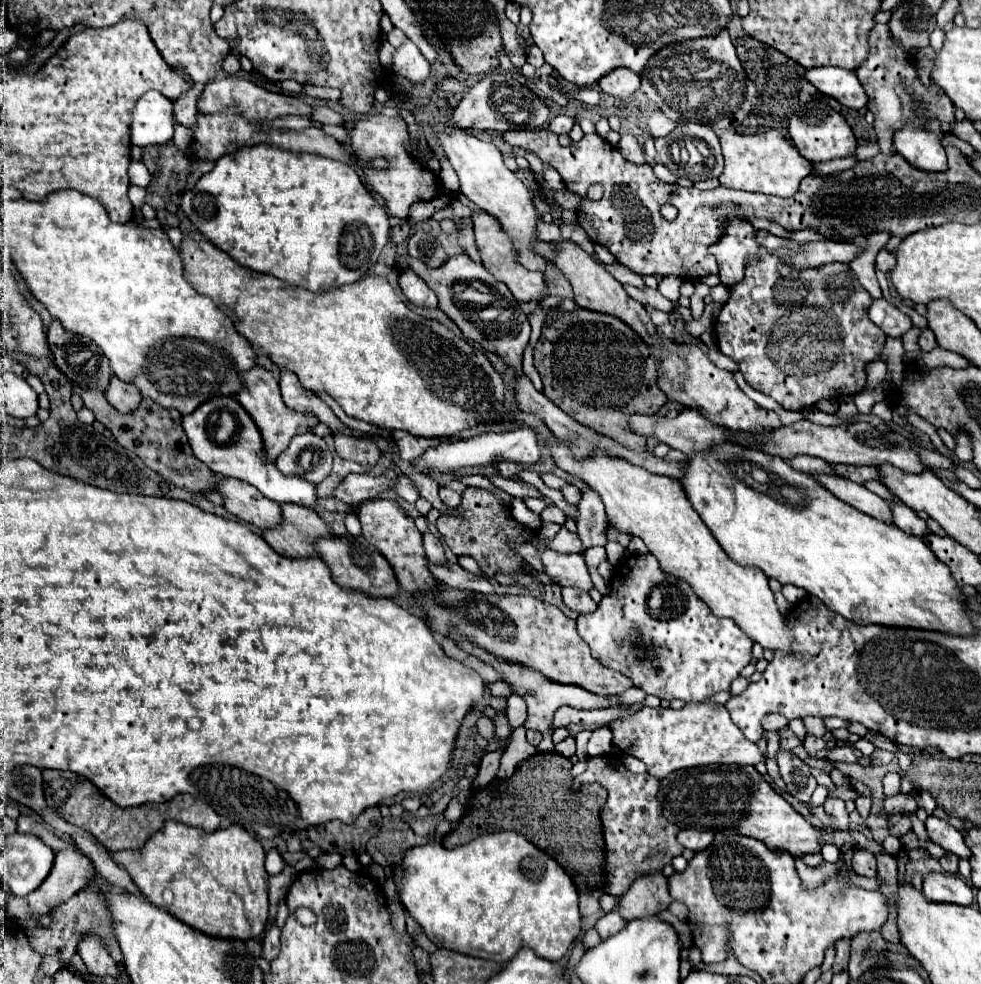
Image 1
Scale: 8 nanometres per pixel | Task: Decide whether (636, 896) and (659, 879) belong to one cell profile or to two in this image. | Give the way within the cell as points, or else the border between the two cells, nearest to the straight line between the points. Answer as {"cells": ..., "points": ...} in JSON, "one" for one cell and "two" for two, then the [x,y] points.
{"cells":"one","points":[[644,881]]}

